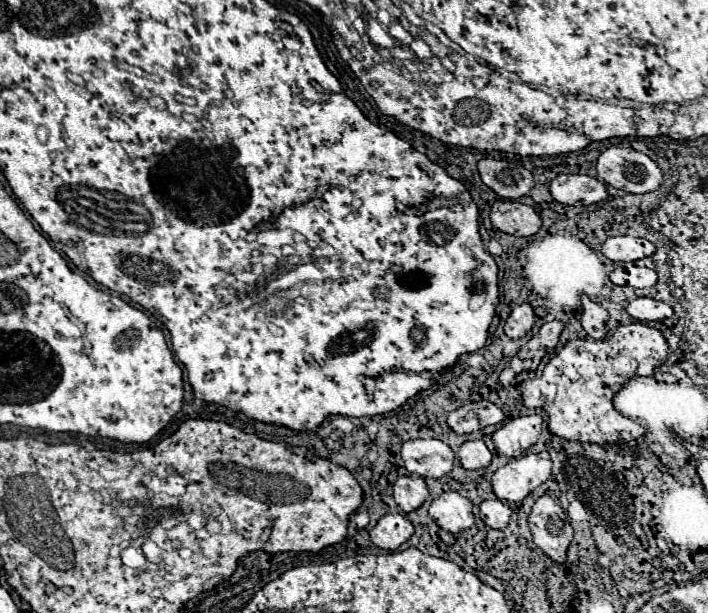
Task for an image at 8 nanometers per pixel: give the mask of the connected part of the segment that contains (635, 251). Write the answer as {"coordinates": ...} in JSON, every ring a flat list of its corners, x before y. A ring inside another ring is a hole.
{"coordinates":[[613,236,603,242,601,252,613,262,633,262,651,256,655,252,655,246,645,238]]}

